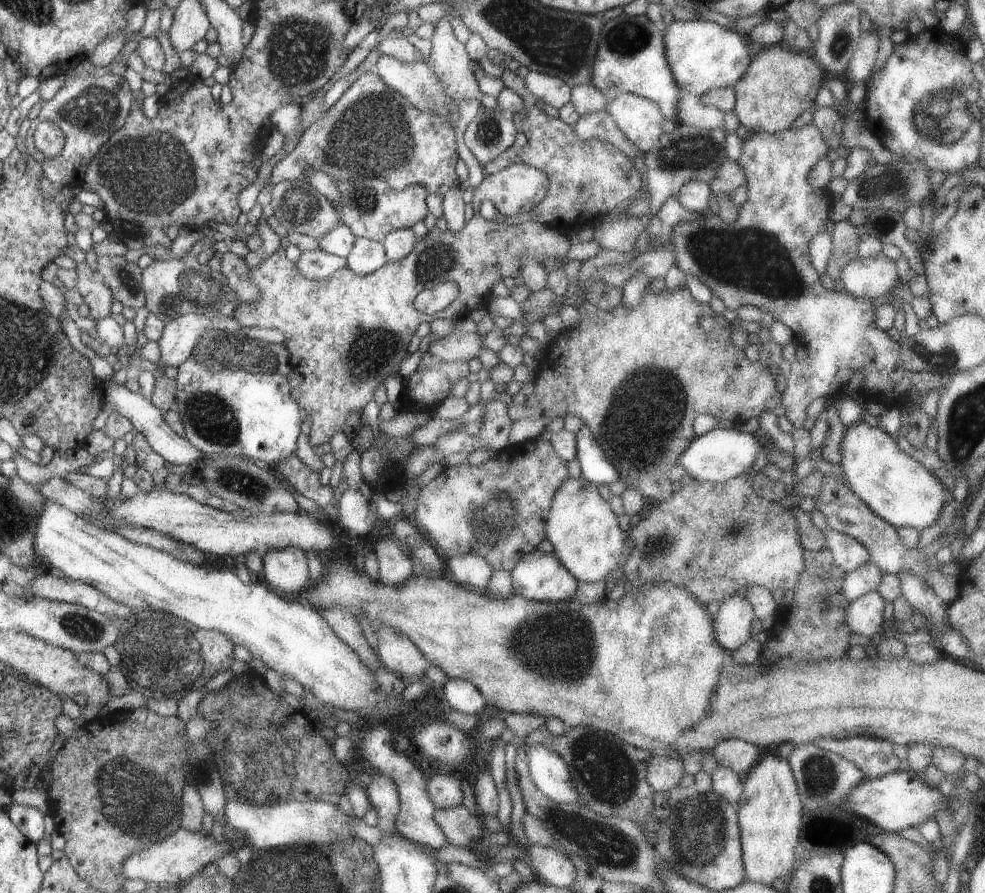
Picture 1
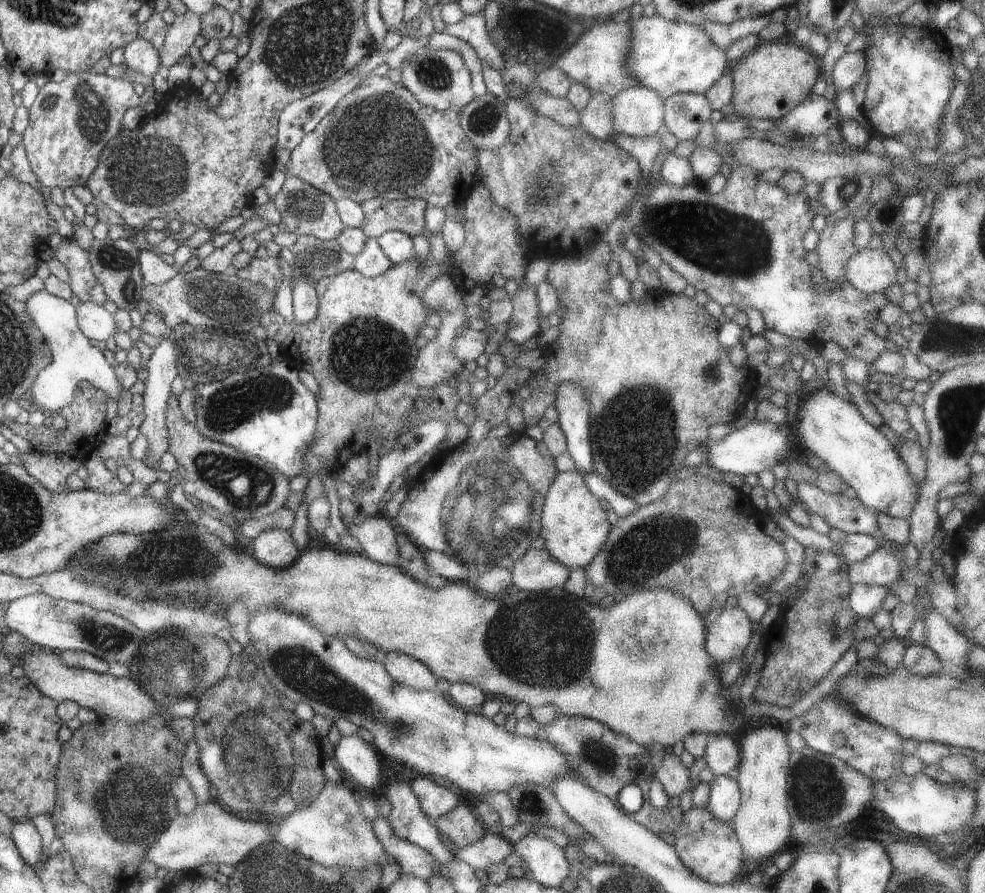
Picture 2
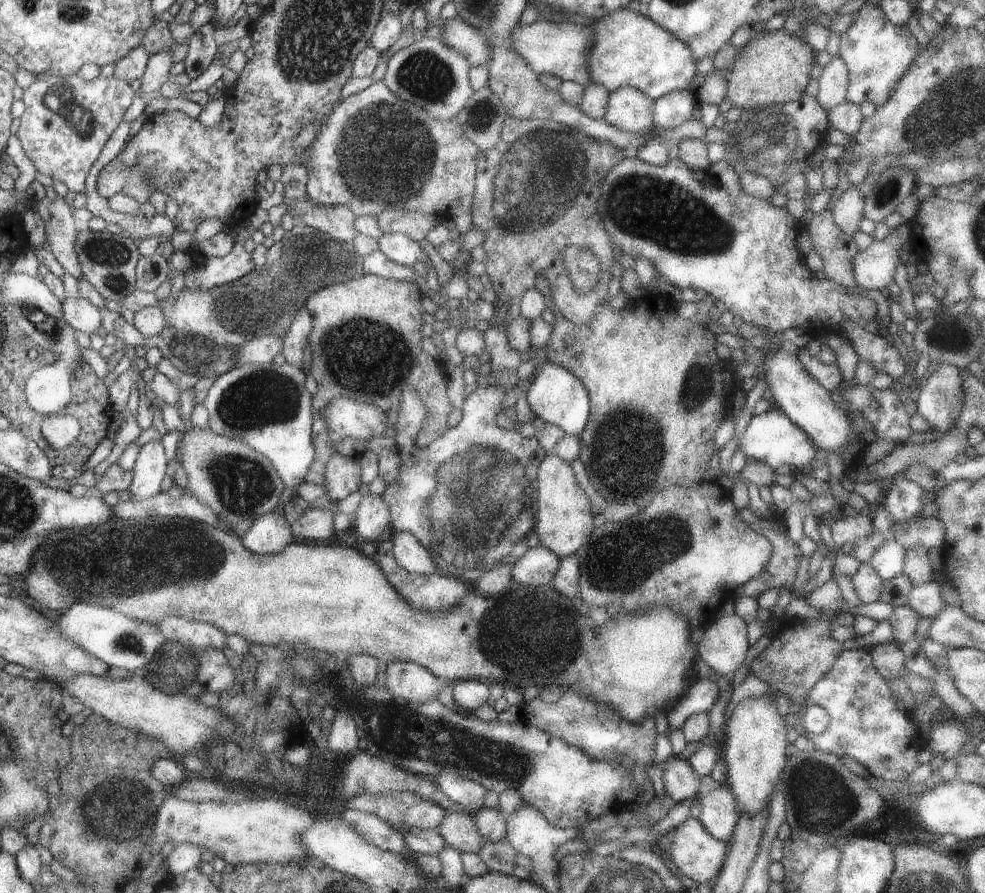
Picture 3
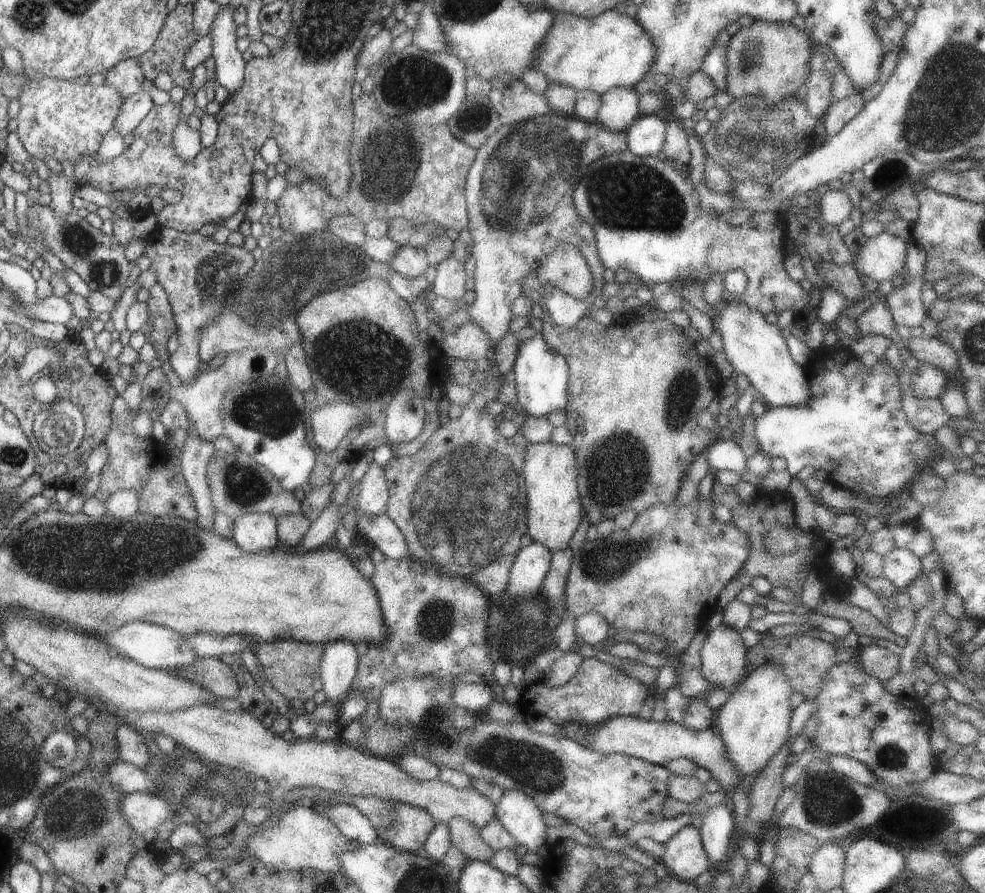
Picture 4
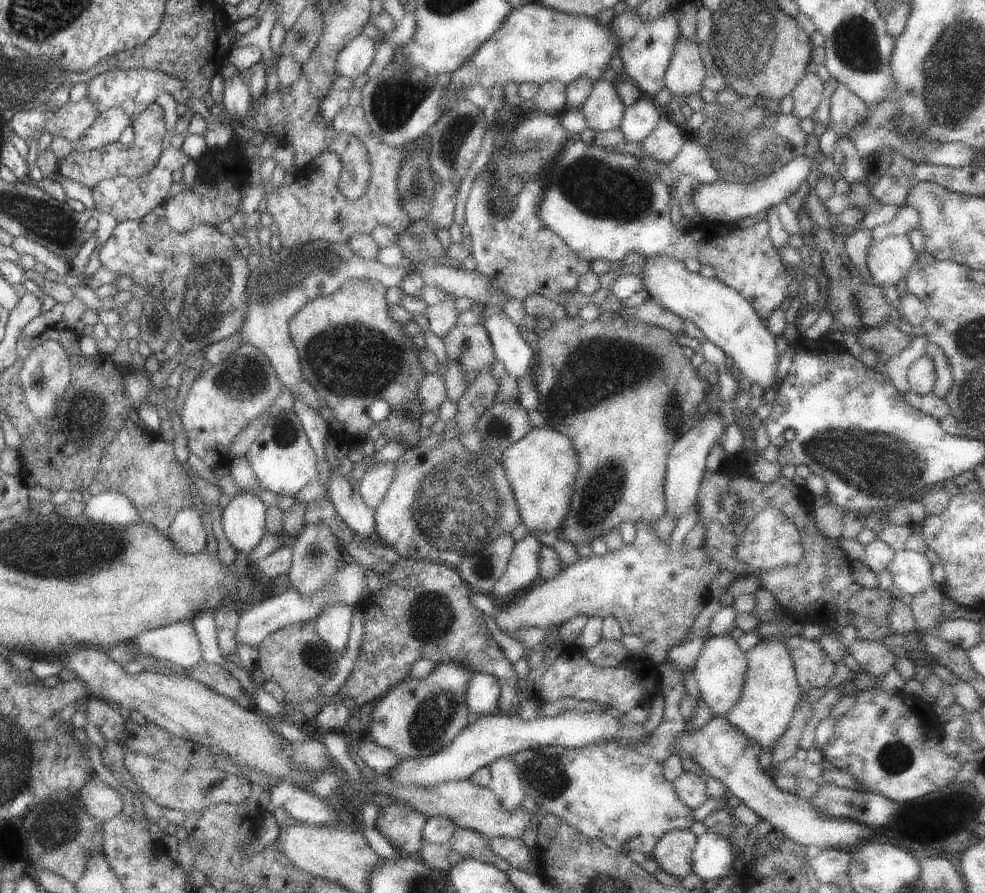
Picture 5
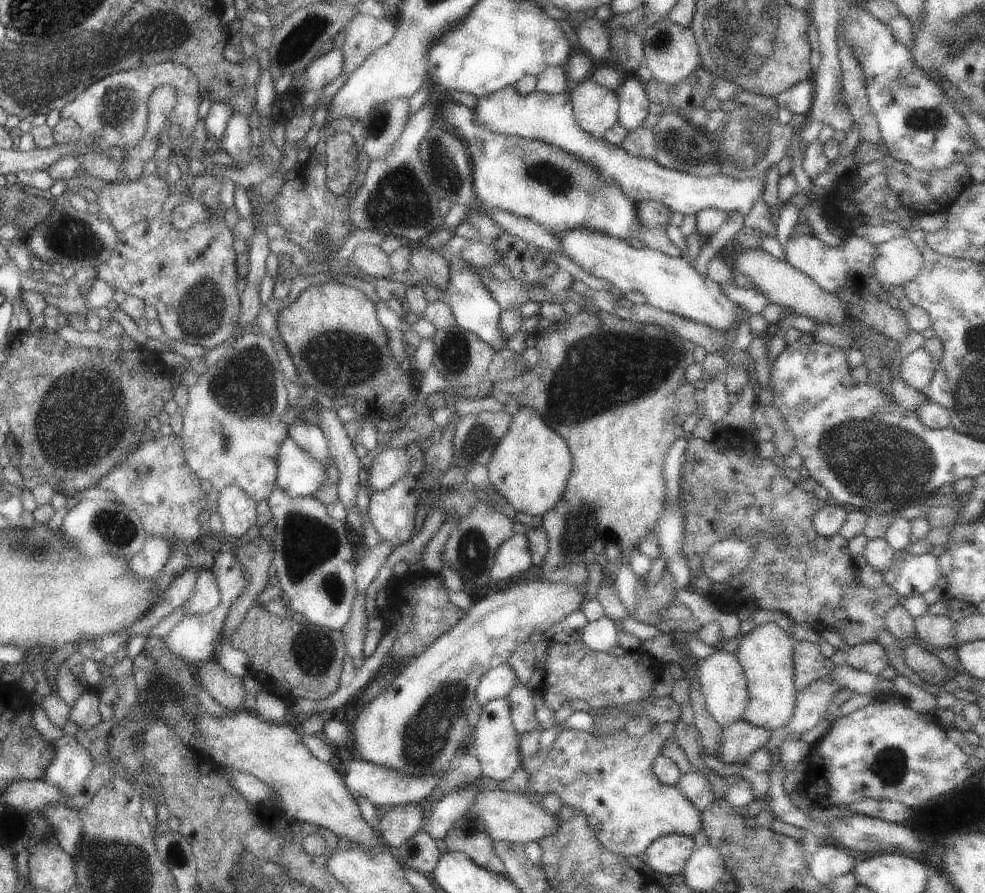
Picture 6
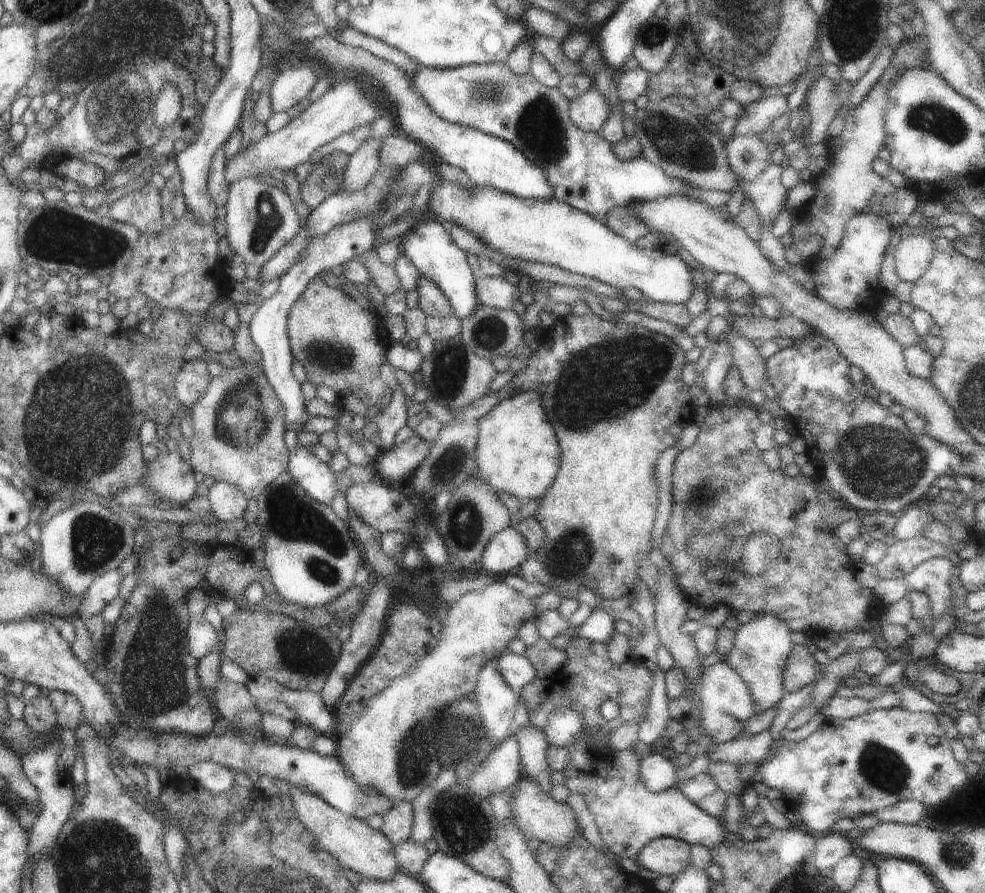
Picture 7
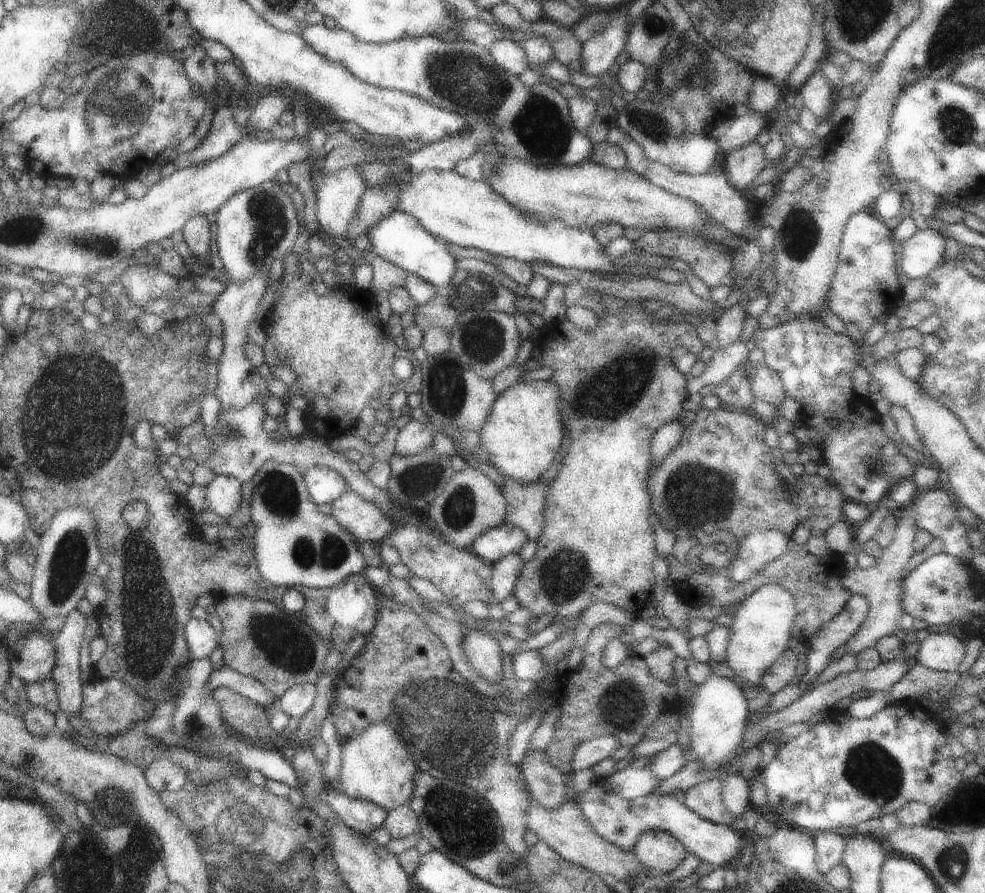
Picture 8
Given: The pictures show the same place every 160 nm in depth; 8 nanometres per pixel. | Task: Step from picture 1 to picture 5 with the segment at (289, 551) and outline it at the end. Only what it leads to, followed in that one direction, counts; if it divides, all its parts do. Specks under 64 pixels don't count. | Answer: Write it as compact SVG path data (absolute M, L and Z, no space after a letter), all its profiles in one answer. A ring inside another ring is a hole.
M240 492L234 498L225 498L222 510L222 530L226 538L238 553L250 554L260 544L266 534L267 507L262 500L252 492Z

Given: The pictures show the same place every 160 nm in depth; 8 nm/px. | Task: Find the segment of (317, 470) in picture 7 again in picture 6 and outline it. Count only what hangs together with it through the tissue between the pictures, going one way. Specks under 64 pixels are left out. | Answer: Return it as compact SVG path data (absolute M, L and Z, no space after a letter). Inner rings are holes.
M286 437L279 446L278 483L292 496L312 497L328 480L324 464Z

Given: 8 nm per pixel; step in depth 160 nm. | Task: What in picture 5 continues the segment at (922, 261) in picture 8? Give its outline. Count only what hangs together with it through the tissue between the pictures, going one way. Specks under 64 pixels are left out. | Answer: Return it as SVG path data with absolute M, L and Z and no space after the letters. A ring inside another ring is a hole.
M890 236L873 240L866 264L874 282L883 287L896 287L908 277L916 261L916 251L907 236Z

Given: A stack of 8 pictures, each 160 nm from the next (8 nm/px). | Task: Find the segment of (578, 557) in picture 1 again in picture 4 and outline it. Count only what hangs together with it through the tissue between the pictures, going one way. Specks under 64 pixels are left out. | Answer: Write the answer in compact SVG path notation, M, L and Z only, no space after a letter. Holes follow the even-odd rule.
M554 442L528 446L524 478L528 484L528 535L551 552L566 550L584 516L582 496L576 488L576 456L569 446Z

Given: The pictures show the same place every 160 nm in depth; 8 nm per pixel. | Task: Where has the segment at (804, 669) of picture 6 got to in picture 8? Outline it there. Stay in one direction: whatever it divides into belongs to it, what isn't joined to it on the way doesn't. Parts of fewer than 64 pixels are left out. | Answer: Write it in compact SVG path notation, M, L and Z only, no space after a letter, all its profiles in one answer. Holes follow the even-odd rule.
M787 649L780 658L772 664L772 668L766 670L762 687L770 695L777 694L784 686L795 682L798 664L799 661L796 654L793 650Z

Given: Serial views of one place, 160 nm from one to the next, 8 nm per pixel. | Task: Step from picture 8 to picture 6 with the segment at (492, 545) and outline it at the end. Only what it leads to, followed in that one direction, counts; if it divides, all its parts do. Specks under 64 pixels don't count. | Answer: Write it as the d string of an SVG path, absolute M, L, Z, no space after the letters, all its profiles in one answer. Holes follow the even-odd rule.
M514 533L501 544L489 575L492 580L500 582L500 580L506 580L506 578L518 576L520 572L530 570L532 565L534 565L534 559L531 557L530 543L526 534Z

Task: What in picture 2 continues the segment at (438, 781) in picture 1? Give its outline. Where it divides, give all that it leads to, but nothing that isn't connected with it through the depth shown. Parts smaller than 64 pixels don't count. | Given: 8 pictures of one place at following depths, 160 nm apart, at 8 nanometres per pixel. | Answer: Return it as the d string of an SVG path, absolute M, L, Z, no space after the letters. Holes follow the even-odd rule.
M423 775L411 783L412 790L423 802L423 810L431 816L432 820L438 820L440 816L448 814L463 799L459 791L438 786L433 779Z

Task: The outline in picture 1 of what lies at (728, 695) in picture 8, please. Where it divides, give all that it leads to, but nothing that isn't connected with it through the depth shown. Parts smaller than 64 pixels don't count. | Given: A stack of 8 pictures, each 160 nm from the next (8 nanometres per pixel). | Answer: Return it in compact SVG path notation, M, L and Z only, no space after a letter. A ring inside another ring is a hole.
M732 595L719 603L714 621L716 642L732 653L750 640L750 632L754 614L750 602L746 598Z

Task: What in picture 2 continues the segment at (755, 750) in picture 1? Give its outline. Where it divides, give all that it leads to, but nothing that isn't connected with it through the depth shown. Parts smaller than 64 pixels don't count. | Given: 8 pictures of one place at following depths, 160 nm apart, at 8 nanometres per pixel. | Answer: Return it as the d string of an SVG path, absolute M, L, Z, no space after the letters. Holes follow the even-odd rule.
M710 735L703 758L715 776L730 775L736 772L740 764L740 744L728 735Z

